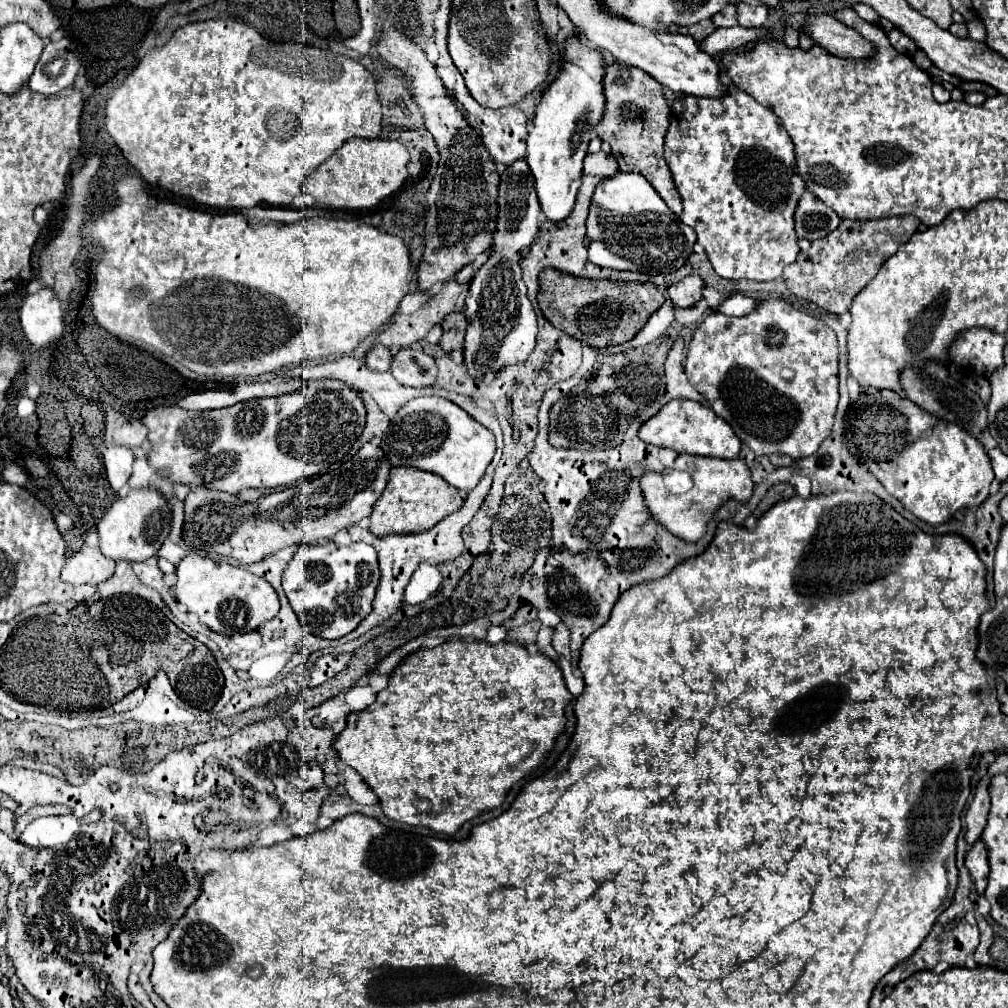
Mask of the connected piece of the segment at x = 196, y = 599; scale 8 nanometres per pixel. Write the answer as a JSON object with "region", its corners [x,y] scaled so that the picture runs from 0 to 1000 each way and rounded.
{"region":[[[187,550],[175,562],[175,595],[194,609],[200,619],[218,629],[238,629],[256,625],[262,617],[270,615],[278,605],[278,595],[272,583],[258,571],[244,567],[242,563],[230,562],[222,556],[200,554]]]}

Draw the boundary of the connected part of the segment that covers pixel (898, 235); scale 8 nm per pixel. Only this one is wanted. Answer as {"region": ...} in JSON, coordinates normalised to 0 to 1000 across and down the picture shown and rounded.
{"region":[[[887,214],[871,218],[835,218],[821,234],[808,238],[790,260],[778,266],[778,280],[786,292],[804,298],[825,312],[841,310],[847,294],[871,272],[873,264],[903,238],[913,218],[909,214]]]}

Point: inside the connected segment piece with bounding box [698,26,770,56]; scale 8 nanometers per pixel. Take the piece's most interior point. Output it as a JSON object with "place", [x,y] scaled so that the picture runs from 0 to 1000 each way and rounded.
{"place":[716,40]}

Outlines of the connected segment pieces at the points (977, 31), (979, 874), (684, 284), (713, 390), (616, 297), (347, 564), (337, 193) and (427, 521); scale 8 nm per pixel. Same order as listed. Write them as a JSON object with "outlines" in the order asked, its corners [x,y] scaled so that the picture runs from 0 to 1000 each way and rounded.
{"outlines":[[[[964,18],[958,26],[960,26],[960,34],[962,34],[964,40],[976,40],[978,30],[976,30],[976,24],[970,18]]],[[[974,833],[966,835],[964,841],[960,843],[958,861],[962,863],[962,869],[968,873],[968,885],[976,889],[976,883],[980,877],[980,843]]],[[[687,272],[687,274],[677,276],[671,282],[665,282],[663,284],[663,296],[667,298],[669,304],[685,306],[685,304],[688,304],[696,296],[696,286],[698,286],[696,276]]],[[[758,296],[758,298],[750,298],[750,306],[736,313],[736,315],[724,315],[718,313],[714,310],[706,310],[702,312],[688,327],[688,333],[683,341],[683,353],[681,353],[681,361],[679,361],[679,369],[685,377],[685,381],[704,399],[706,407],[716,413],[726,427],[730,429],[730,433],[750,450],[782,450],[788,456],[798,454],[808,450],[815,437],[819,437],[819,433],[825,427],[825,419],[827,419],[827,409],[829,409],[829,401],[831,401],[831,337],[827,327],[817,321],[813,315],[808,315],[804,312],[798,312],[794,308],[790,308],[788,304],[784,304],[782,300],[774,298],[774,296]]],[[[546,266],[538,268],[534,276],[534,304],[542,317],[587,345],[601,345],[627,337],[659,298],[657,290],[645,280],[581,278]]],[[[333,538],[298,542],[280,571],[280,583],[304,627],[327,635],[349,627],[367,609],[375,579],[375,550],[361,538],[349,538],[347,542]]],[[[347,137],[327,159],[323,159],[302,181],[302,190],[308,192],[319,206],[349,209],[371,206],[377,198],[391,192],[405,177],[403,163],[407,153],[403,145],[385,137]]],[[[389,464],[385,482],[375,494],[371,508],[367,512],[367,526],[373,532],[381,530],[405,530],[405,528],[421,528],[433,522],[440,512],[454,506],[458,502],[458,492],[452,484],[442,480],[437,472],[427,468],[419,468],[413,464]]]]}

